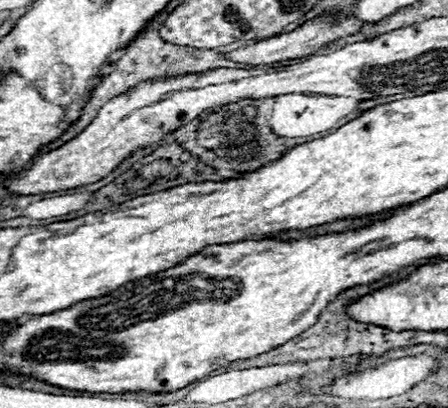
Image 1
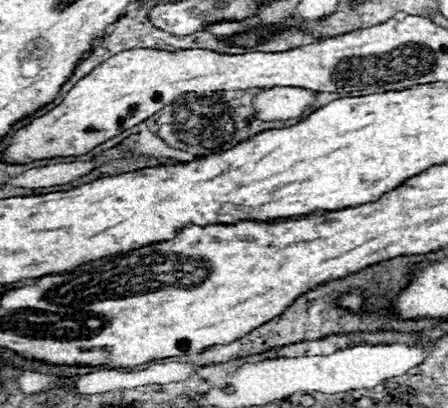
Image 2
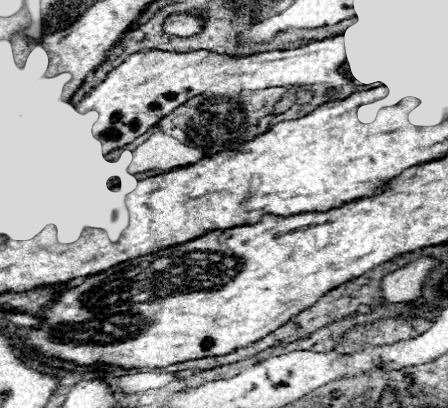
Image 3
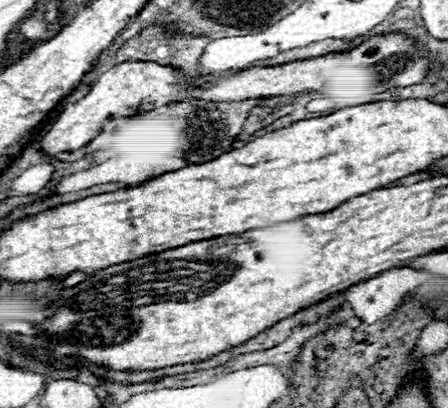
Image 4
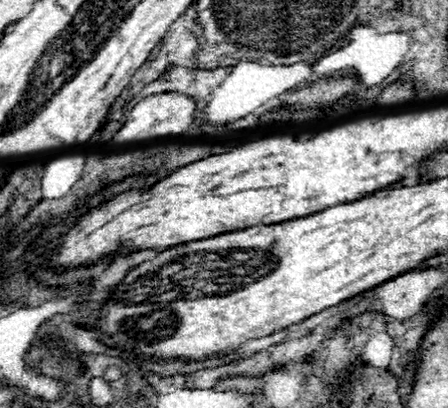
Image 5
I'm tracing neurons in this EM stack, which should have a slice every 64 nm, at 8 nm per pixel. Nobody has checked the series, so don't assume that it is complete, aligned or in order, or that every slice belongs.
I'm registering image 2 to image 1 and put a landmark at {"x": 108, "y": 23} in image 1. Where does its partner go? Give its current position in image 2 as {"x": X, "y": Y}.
{"x": 87, "y": 0}

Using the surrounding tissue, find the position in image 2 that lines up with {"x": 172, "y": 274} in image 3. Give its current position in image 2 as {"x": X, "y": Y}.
{"x": 151, "y": 271}

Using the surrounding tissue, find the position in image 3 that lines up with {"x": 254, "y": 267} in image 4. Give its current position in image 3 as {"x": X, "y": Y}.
{"x": 277, "y": 255}

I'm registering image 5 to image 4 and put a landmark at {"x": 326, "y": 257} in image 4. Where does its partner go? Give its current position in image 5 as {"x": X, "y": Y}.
{"x": 356, "y": 255}

